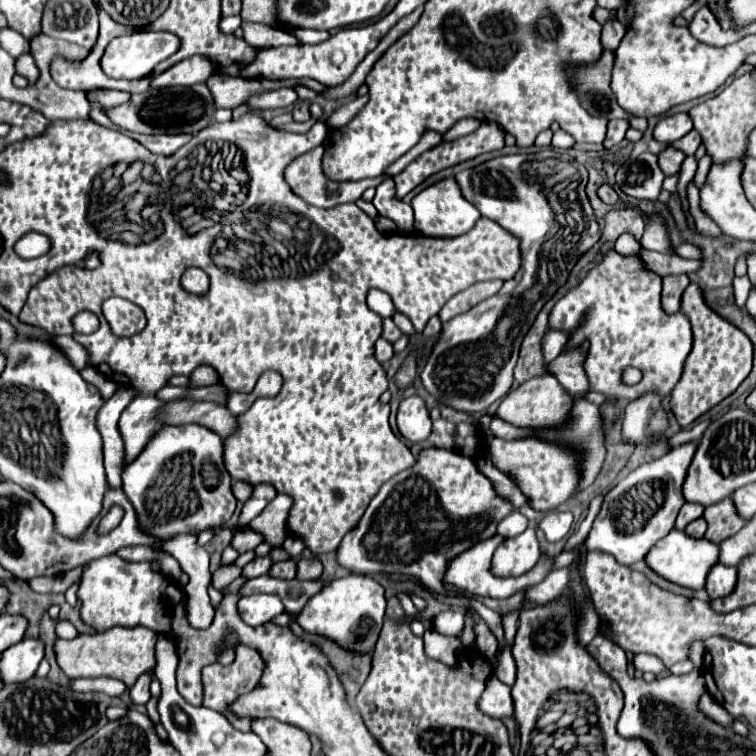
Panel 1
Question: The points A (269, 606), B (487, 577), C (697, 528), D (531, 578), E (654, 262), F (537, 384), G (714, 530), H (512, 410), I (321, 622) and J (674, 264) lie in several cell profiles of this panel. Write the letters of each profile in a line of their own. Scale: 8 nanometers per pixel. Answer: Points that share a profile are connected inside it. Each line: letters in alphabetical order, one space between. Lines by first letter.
A
B D
C
E J
F H
G
I

